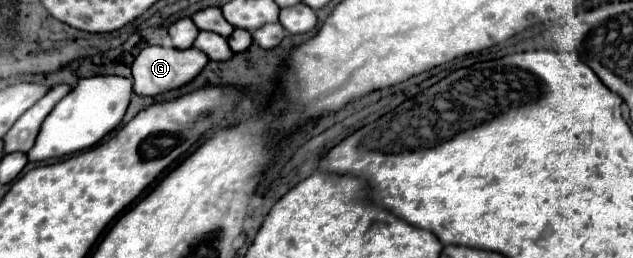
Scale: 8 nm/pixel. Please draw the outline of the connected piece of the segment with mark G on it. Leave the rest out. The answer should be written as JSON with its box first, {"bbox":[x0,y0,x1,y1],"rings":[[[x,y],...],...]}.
{"bbox":[132,46,208,96],"rings":[[[162,46],[144,48],[132,64],[134,92],[138,96],[156,96],[168,90],[176,90],[188,84],[194,76],[198,76],[198,72],[202,72],[206,64],[208,64],[206,54],[196,48],[190,48],[190,50],[176,50],[176,48],[162,48]]]}

